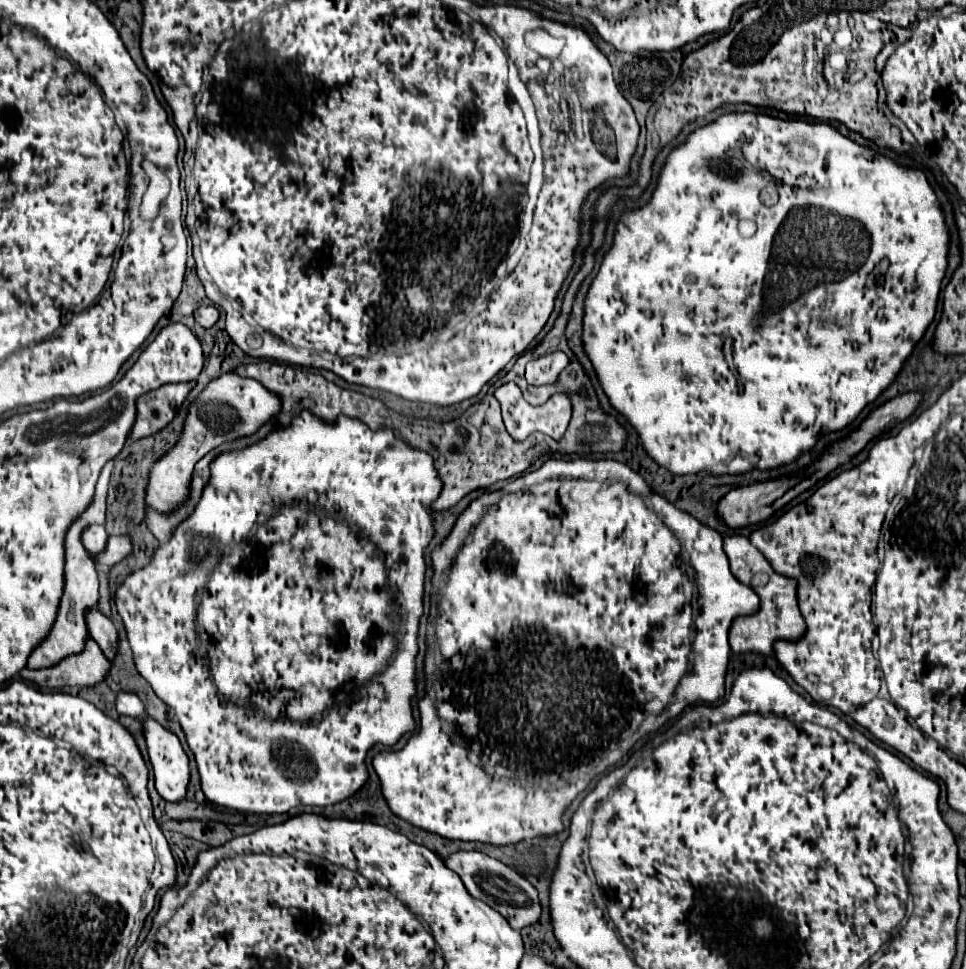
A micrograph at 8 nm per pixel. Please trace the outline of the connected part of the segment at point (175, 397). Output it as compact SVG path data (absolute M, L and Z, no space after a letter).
M195 382L185 384L165 384L159 390L153 390L137 400L137 420L131 430L131 438L139 440L149 434L165 428L175 412L185 402L187 394L193 390Z

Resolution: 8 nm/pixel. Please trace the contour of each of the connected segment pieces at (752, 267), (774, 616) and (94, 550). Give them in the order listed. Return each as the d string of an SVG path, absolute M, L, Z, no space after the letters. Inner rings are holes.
M753 112L723 114L715 122L697 128L685 144L671 150L653 198L643 208L625 212L617 224L613 248L603 258L599 274L587 292L583 318L585 350L609 402L637 428L643 448L659 466L677 476L697 474L701 470L721 476L741 474L751 468L777 468L813 448L819 434L845 428L895 380L905 358L911 354L913 346L925 334L935 316L941 280L947 268L947 250L949 232L945 218L923 172L907 170L871 148L855 144L829 124L781 120ZM769 188L775 188L779 198L775 204L767 206L761 194ZM799 192L809 192L809 198L803 198ZM819 216L827 224L821 226L819 232L813 232L813 222ZM741 220L753 220L757 232L749 238L741 236L737 228ZM727 338L733 338L733 368L727 366L723 356Z
M727 536L725 538L725 552L729 556L731 572L735 574L735 578L741 580L743 584L753 586L753 590L761 598L761 608L757 614L743 616L733 622L731 632L729 632L729 644L731 644L733 652L735 654L757 652L763 656L771 656L773 642L801 640L805 636L805 620L803 620L803 616L799 612L799 604L797 604L797 580L777 574L771 568L769 560L763 558L763 554L751 544L751 540L747 536Z
M89 526L83 534L83 544L91 556L99 556L107 546L107 532L103 526Z

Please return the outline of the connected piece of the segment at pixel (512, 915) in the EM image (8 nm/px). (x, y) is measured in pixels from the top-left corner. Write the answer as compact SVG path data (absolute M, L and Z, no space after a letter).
M455 852L445 860L445 864L455 874L459 874L459 878L463 880L467 892L473 898L483 900L493 910L497 910L511 924L513 930L521 930L521 928L531 926L531 924L535 924L539 920L541 902L539 902L537 890L519 872L515 872L509 866L505 866L503 862L499 862L495 858L489 858L483 852Z

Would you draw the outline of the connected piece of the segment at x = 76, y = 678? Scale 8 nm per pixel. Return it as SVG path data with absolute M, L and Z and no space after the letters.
M89 640L85 650L77 656L69 656L45 670L23 668L19 674L23 680L35 682L47 688L61 688L61 686L89 688L89 686L101 684L109 674L109 668L111 668L111 662L103 656L95 640Z

